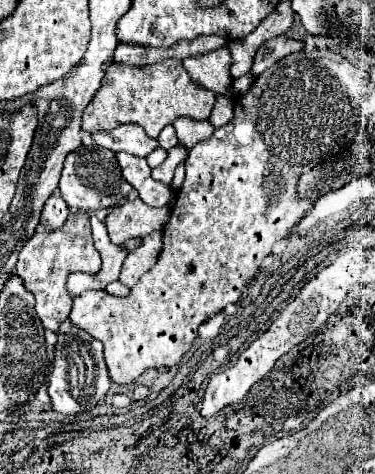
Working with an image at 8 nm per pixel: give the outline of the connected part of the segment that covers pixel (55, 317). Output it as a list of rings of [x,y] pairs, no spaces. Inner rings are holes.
[[[78,212],[70,214],[66,224],[58,230],[48,230],[38,224],[34,236],[20,250],[16,274],[24,276],[26,288],[36,298],[36,314],[42,320],[44,328],[58,332],[58,326],[64,318],[68,318],[72,308],[72,298],[66,292],[66,276],[70,272],[88,272],[96,274],[100,270],[100,252],[92,244],[88,214]]]

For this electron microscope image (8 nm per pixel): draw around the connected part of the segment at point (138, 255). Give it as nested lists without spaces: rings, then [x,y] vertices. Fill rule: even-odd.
[[[160,232],[148,234],[142,242],[142,248],[138,248],[138,252],[130,252],[124,258],[120,282],[126,284],[128,288],[132,288],[138,282],[138,278],[154,266],[160,250],[162,250],[162,234]]]

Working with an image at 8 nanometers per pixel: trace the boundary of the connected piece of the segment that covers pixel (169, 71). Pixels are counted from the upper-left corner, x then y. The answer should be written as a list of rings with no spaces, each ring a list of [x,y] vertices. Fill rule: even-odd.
[[[170,58],[150,66],[122,66],[112,64],[102,78],[102,86],[88,102],[82,114],[82,130],[110,130],[124,122],[140,124],[150,138],[158,138],[160,130],[178,116],[190,116],[204,120],[210,116],[216,102],[216,94],[196,84],[182,62]]]

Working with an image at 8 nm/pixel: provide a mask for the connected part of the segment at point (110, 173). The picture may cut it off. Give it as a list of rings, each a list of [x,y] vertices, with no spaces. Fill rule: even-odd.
[[[86,146],[86,150],[74,150],[66,156],[62,176],[60,176],[60,194],[72,210],[96,210],[110,208],[128,198],[132,186],[124,180],[120,164],[112,150],[100,146]]]

